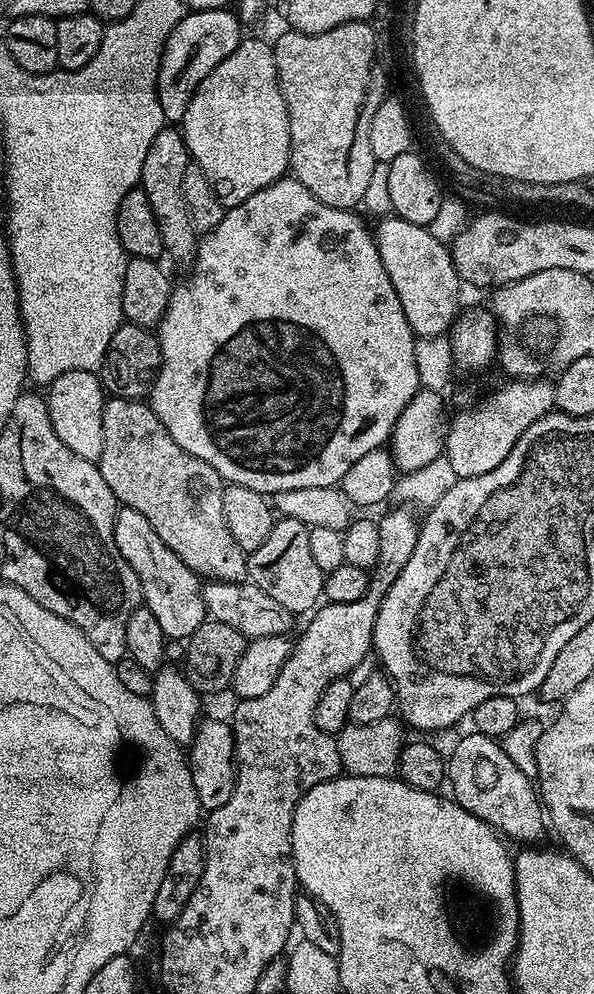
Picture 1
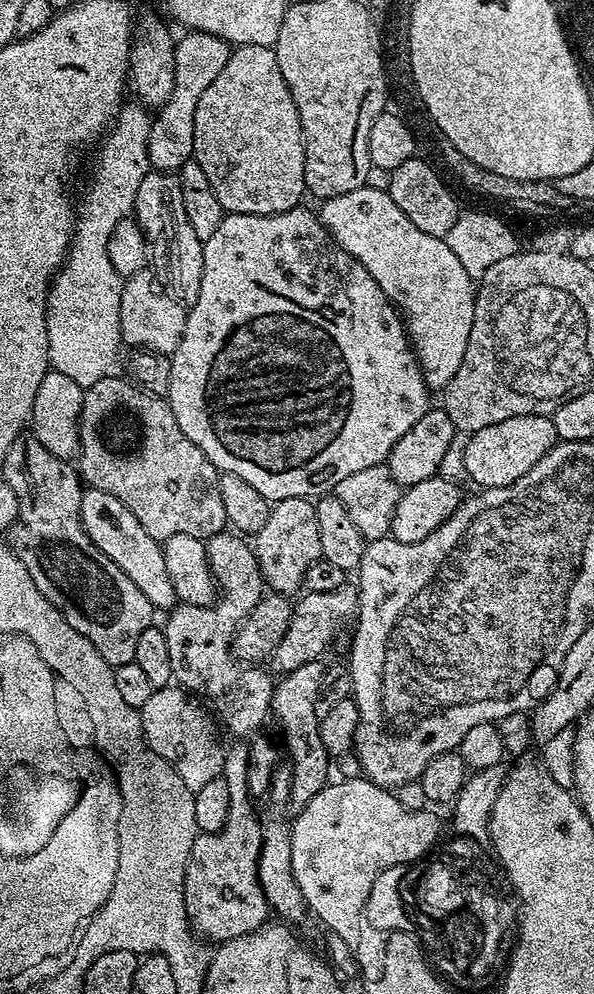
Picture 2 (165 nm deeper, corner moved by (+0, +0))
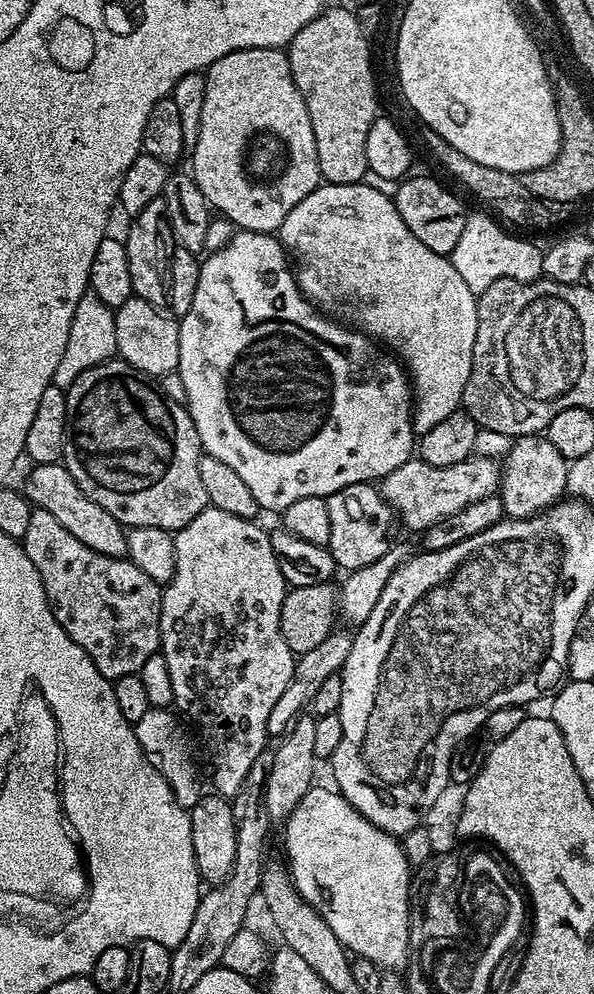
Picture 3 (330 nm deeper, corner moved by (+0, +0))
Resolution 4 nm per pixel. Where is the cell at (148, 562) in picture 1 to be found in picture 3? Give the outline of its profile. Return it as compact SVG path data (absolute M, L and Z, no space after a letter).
M63 463L37 464L31 470L33 472L25 478L22 491L33 505L46 510L46 514L54 514L54 518L62 522L64 529L74 534L78 542L90 546L90 550L107 556L127 557L127 533L124 525L118 522L118 518L114 518L114 514L110 514L110 510L102 510L98 502L82 494L78 482L74 482L74 478Z

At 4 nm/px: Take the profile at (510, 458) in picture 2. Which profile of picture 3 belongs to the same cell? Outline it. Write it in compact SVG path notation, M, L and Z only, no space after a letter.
M547 435L518 436L513 439L512 449L502 458L499 497L505 517L521 520L537 515L557 503L568 487L569 461L558 454Z

